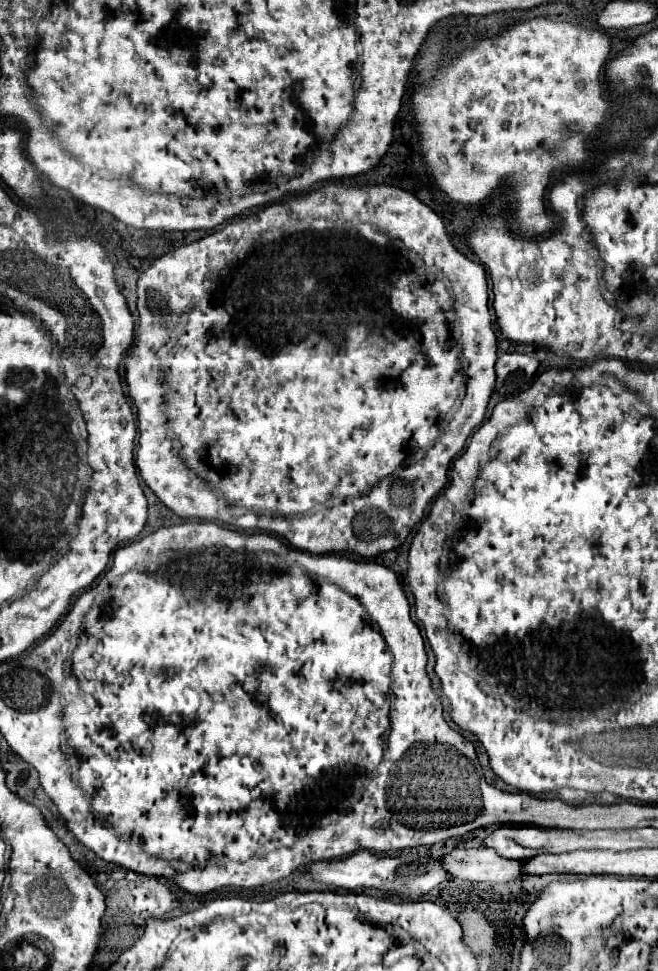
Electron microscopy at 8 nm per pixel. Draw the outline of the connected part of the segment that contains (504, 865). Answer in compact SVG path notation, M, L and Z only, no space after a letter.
M491 848L453 850L443 858L443 866L453 878L469 882L505 884L523 876L523 860L503 858Z

